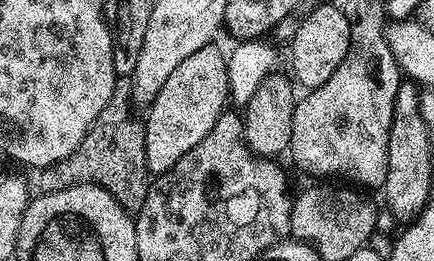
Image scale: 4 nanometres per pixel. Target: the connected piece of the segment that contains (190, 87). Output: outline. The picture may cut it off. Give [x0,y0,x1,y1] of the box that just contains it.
[144,44,230,174]

